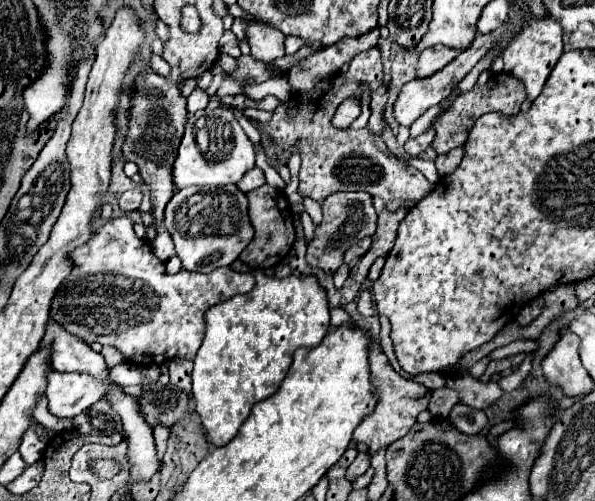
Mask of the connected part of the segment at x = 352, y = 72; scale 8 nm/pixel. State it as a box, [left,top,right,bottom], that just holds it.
[263,48,433,212]

